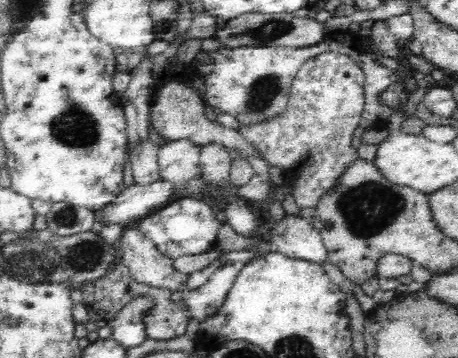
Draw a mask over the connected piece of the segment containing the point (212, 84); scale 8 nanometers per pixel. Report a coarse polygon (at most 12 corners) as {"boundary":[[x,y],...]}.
{"boundary":[[314,45],[209,52],[208,103],[250,125],[276,117]]}

